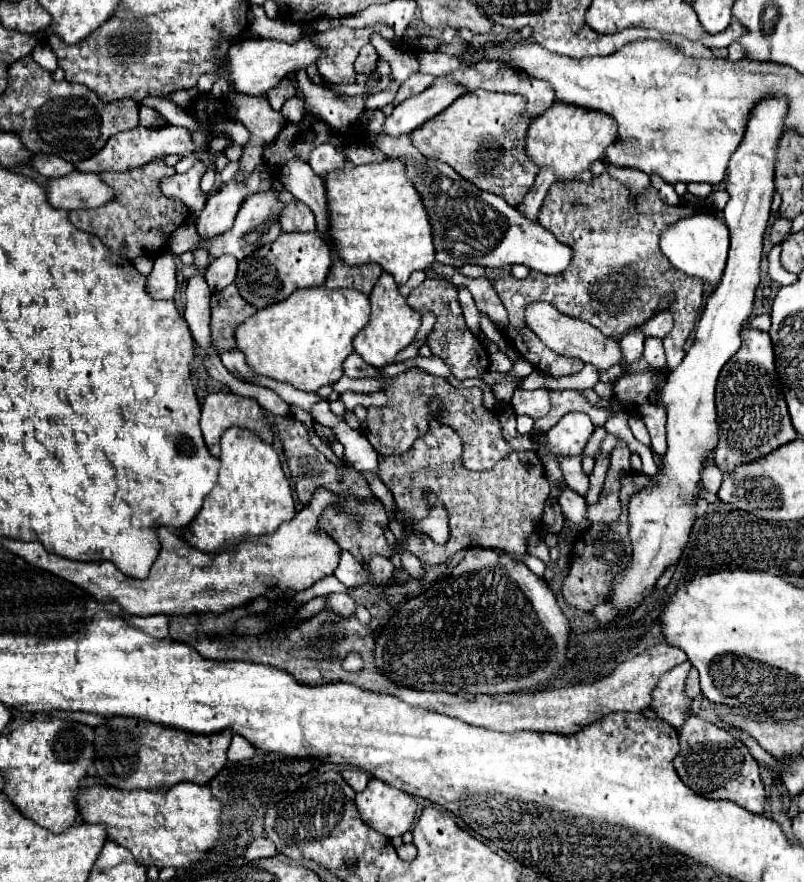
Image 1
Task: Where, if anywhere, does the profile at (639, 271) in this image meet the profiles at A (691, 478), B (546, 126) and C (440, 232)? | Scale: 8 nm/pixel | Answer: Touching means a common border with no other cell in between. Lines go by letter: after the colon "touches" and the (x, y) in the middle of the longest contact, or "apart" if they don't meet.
A: touches (699, 315)
B: touches (566, 181)
C: touches (563, 244)

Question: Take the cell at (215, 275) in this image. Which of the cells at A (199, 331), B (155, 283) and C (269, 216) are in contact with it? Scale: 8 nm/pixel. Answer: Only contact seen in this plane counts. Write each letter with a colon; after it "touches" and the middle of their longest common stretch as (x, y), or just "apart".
A: touches (207, 283)
B: apart
C: touches (225, 254)

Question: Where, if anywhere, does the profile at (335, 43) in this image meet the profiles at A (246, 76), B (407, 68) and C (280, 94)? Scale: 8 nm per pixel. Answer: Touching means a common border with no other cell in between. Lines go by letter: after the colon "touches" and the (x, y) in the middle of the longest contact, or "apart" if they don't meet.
A: touches (319, 44)
B: touches (383, 38)
C: apart

